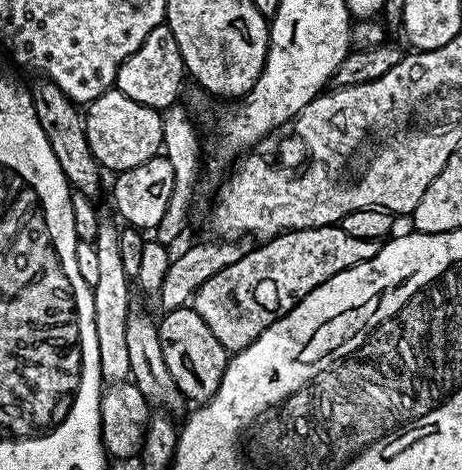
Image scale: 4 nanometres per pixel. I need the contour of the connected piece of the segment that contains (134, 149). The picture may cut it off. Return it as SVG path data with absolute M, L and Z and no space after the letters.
M111 90L100 94L100 98L84 108L86 137L96 162L107 173L117 174L132 170L159 155L163 151L162 118L163 113L159 109L132 102L132 98L123 92Z

